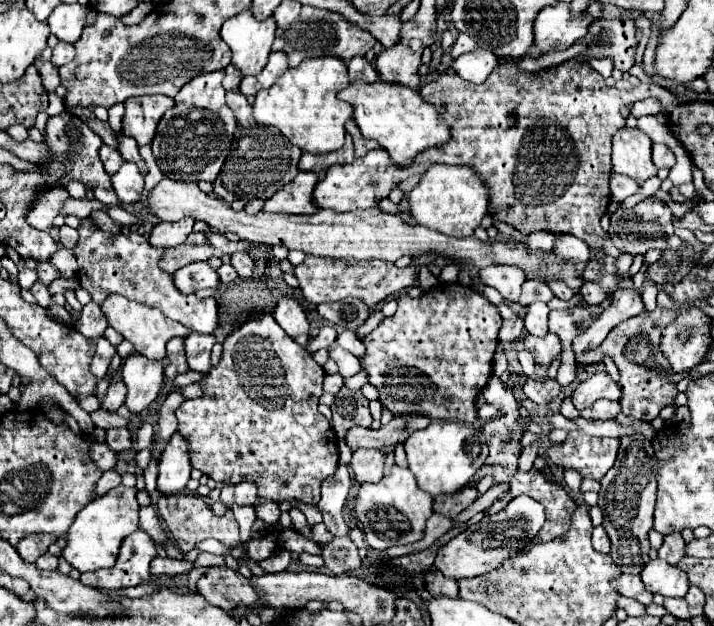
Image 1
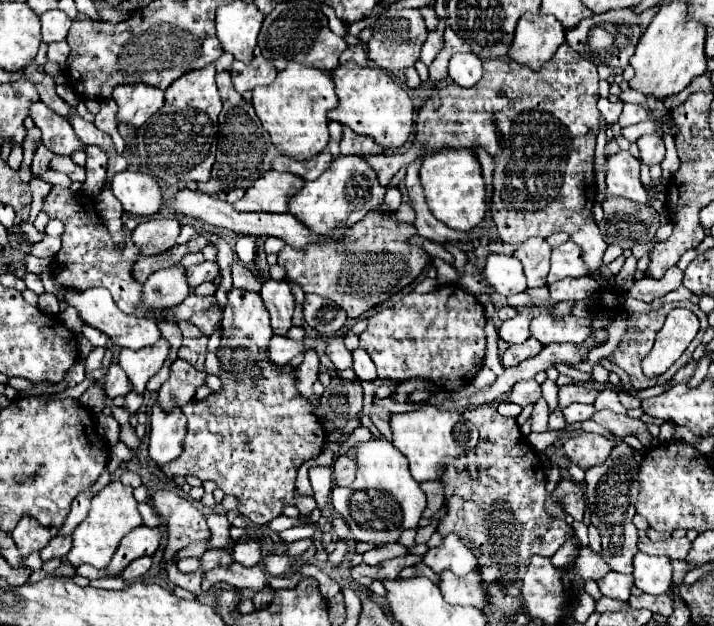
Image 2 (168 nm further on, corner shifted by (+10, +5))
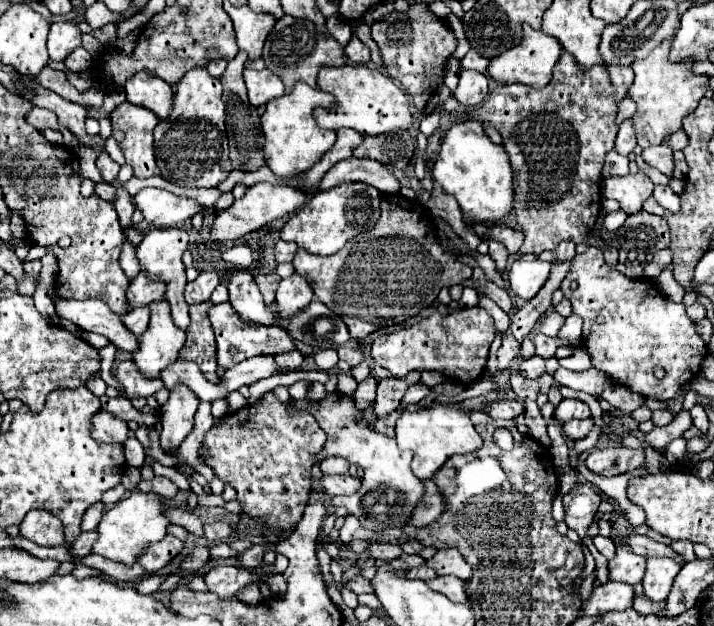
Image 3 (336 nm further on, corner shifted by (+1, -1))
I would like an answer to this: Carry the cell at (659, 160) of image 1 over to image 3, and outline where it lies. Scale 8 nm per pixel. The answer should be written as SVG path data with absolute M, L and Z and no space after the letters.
M658 144L658 146L650 146L642 152L642 158L646 164L658 168L662 174L672 174L672 148L668 144Z

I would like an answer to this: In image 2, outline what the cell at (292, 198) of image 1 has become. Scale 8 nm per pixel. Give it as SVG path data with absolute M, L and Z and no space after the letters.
M265 172L261 178L253 182L251 188L245 190L245 196L233 204L235 210L241 212L273 212L283 214L287 212L287 202L297 190L301 190L305 182L295 174L281 174L281 172Z

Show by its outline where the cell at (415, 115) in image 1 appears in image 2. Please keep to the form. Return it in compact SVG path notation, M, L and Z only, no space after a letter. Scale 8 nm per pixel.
M347 62L331 70L331 78L335 82L339 104L329 112L329 120L347 124L357 134L371 136L385 150L393 150L409 142L415 130L413 104L407 92L385 70L377 66L357 66Z

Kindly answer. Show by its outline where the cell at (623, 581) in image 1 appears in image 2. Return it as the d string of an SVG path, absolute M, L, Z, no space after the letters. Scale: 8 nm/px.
M609 572L605 578L597 580L597 586L603 596L609 596L613 600L627 602L631 596L631 586L633 586L633 576L631 574L619 574L619 572Z

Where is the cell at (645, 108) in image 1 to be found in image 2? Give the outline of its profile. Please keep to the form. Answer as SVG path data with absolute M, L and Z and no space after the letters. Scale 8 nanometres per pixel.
M625 104L623 112L621 112L621 118L619 118L619 126L625 128L625 126L631 126L631 124L639 124L643 120L647 120L647 108L645 106Z

